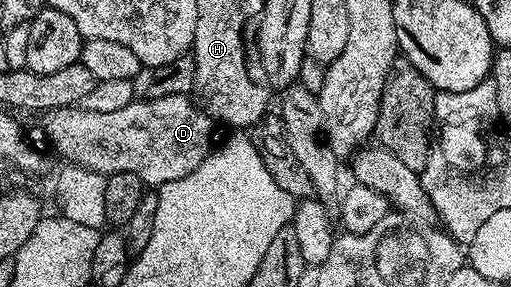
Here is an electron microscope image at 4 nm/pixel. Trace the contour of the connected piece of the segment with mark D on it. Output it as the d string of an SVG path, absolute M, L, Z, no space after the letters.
M188 95L164 96L154 100L134 98L130 104L123 106L123 110L115 110L111 114L91 112L83 106L55 108L44 117L45 136L50 146L62 156L62 161L70 165L86 168L103 177L124 172L135 174L135 178L139 178L146 186L160 186L179 178L187 178L187 174L191 174L191 170L199 170L199 166L214 151L215 121L205 113L204 107L189 99Z

